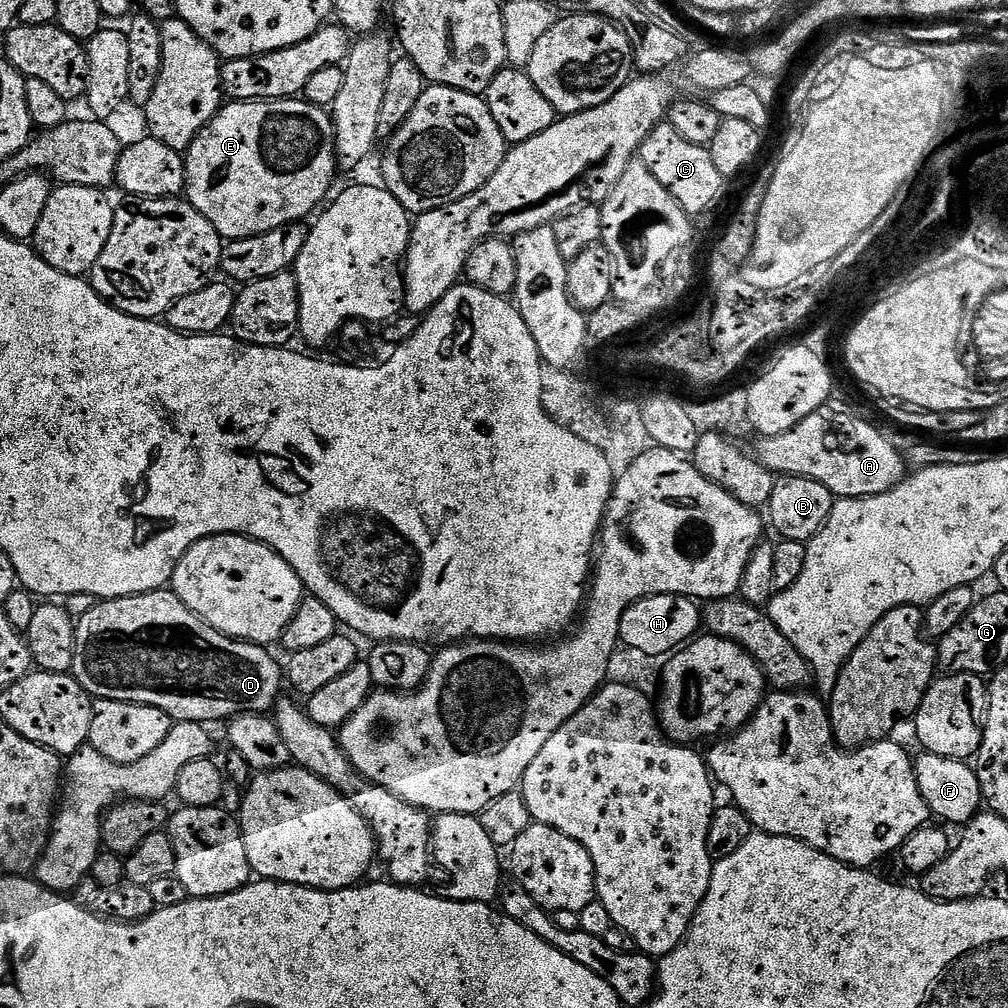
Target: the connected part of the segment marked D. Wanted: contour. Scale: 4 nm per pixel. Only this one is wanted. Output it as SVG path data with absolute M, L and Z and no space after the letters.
M171 590L143 592L137 596L99 601L90 614L76 620L76 649L71 675L95 699L154 706L173 721L189 720L207 725L208 720L228 722L244 712L264 714L275 709L282 696L284 672L281 661L279 664L268 652L271 651L267 647L223 636L198 614L191 612Z

